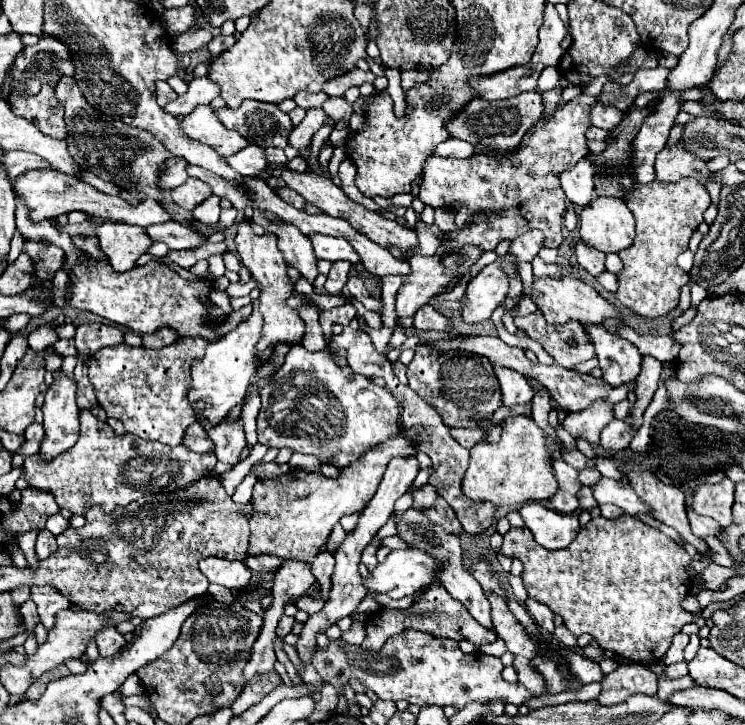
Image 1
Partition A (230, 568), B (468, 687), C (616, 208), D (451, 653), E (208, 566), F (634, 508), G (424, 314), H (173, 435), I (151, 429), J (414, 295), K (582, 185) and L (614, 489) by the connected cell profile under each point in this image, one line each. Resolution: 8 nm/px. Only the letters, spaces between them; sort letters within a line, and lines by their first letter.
A E
B D
C
F L
G
H I
J
K

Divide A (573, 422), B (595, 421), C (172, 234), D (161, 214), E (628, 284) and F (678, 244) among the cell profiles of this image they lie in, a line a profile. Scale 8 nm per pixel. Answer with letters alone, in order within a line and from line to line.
A B
C
D
E F

